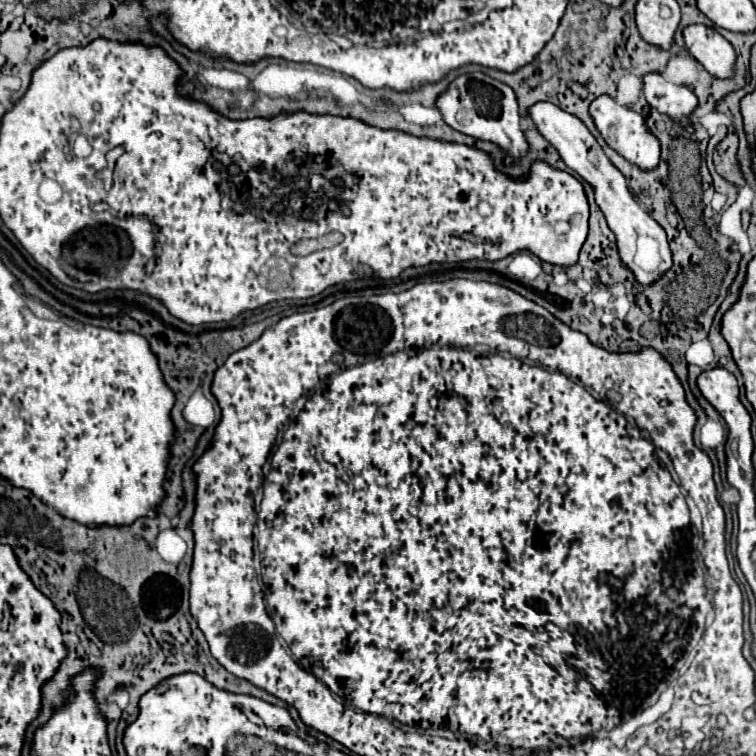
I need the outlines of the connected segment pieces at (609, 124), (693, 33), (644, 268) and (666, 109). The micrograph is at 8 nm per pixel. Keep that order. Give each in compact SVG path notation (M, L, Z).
M602 94L590 102L590 116L594 118L594 124L596 124L598 132L602 134L602 138L606 140L606 144L610 148L614 148L616 152L620 152L628 162L632 162L644 170L652 170L658 166L660 142L656 136L650 134L650 130L644 124L644 118L638 112L634 112L626 106L620 106L616 100Z
M690 24L682 30L682 36L690 56L694 56L712 76L732 76L736 52L718 30L704 24Z
M536 102L528 108L528 114L534 120L538 132L560 152L566 166L578 172L586 182L594 186L596 204L604 212L610 230L616 234L618 252L620 252L622 262L634 272L640 284L652 284L662 272L666 272L672 266L666 232L658 226L658 222L654 222L646 214L646 210L642 210L642 206L638 206L632 192L628 190L626 178L606 158L600 144L590 134L590 130L582 124L580 118L576 118L574 114L568 114L566 110L562 110L560 106L552 102Z
M648 72L644 74L644 96L648 104L654 106L658 112L668 114L676 122L692 130L692 126L688 124L688 116L698 104L692 90L688 90L686 86L666 82L660 72Z

